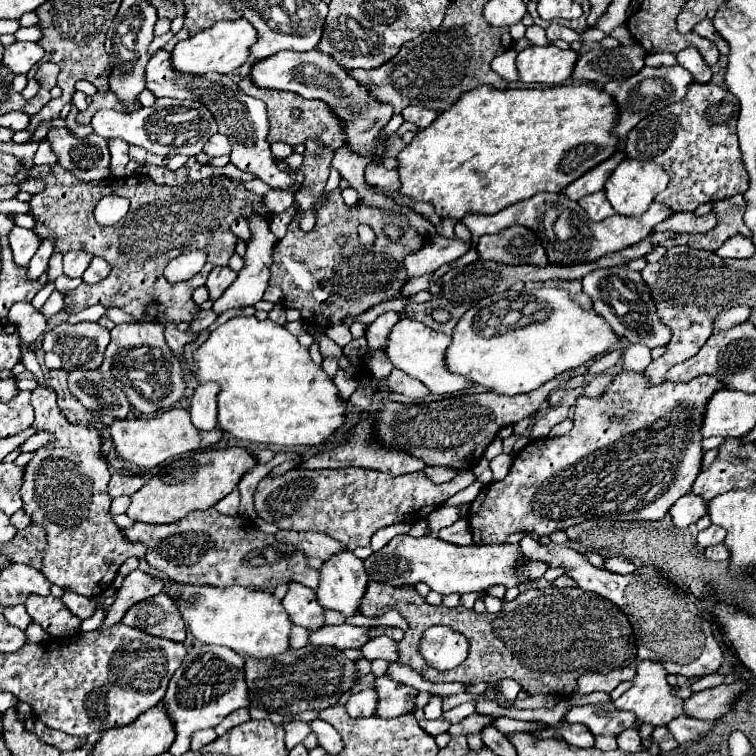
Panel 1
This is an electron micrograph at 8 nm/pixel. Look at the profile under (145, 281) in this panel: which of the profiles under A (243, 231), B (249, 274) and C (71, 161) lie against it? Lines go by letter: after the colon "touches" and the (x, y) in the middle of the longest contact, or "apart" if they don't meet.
A: touches (232, 222)
B: touches (258, 215)
C: touches (78, 177)

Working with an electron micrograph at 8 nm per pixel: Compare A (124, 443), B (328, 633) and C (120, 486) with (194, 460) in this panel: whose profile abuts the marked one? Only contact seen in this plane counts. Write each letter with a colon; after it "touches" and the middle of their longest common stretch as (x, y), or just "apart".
A: touches (195, 451)
B: apart
C: touches (139, 488)

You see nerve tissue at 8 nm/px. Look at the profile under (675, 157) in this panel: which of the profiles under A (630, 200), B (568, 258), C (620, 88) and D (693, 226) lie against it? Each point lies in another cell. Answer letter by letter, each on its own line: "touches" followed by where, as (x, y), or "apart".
A: touches (656, 164)
B: touches (664, 204)
C: touches (658, 110)
D: touches (683, 211)

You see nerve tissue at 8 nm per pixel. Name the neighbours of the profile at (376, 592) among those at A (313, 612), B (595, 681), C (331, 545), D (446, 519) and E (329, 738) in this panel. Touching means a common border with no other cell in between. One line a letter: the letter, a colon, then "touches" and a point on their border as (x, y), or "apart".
A: apart
B: touches (600, 673)
C: apart
D: apart
E: apart

